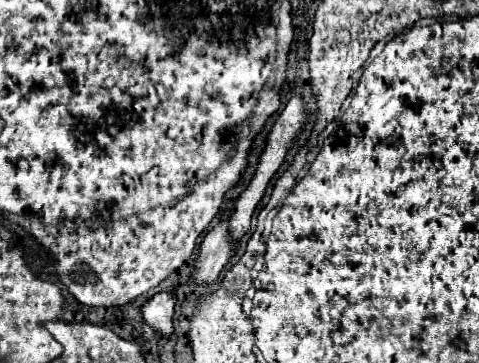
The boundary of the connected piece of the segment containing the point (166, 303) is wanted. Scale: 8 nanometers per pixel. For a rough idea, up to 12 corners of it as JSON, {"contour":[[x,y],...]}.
{"contour":[[156,294],[142,308],[144,322],[170,338],[174,294]]}

